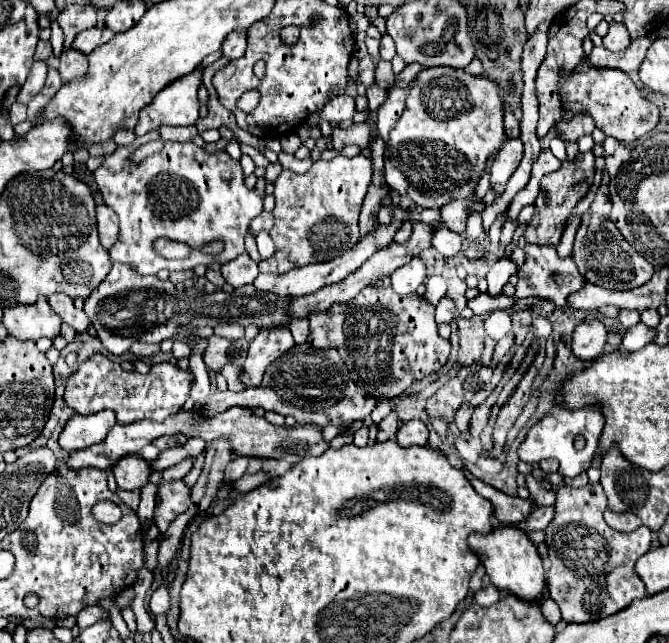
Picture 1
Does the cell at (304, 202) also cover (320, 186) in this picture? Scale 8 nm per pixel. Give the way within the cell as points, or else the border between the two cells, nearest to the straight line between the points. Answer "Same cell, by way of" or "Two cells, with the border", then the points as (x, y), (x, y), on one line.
Same cell, by way of (309, 202)

